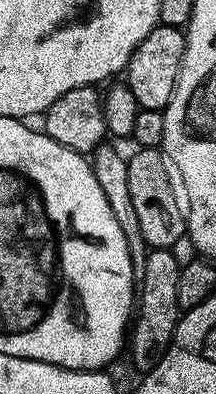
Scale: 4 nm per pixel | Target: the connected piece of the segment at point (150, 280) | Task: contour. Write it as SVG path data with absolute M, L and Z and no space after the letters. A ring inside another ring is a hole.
M170 248L151 249L140 271L140 299L136 304L136 319L128 338L128 350L134 353L134 366L141 372L149 372L164 357L178 327L178 285L182 266L174 253Z

